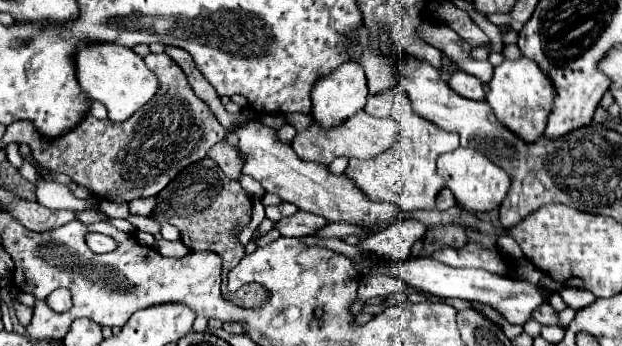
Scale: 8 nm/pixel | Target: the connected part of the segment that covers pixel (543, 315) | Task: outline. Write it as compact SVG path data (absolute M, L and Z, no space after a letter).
M549 302L541 304L533 314L531 314L537 322L545 324L545 326L551 326L551 324L557 324L557 312L549 306Z

